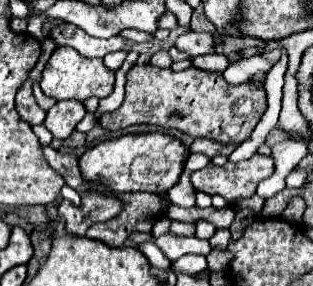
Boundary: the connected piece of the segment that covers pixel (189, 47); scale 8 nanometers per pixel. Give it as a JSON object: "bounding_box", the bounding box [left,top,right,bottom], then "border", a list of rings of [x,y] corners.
{"bounding_box":[176,32,214,56],"border":[[[188,32],[176,38],[176,48],[188,52],[190,56],[212,54],[214,52],[214,36],[210,32]]]}

